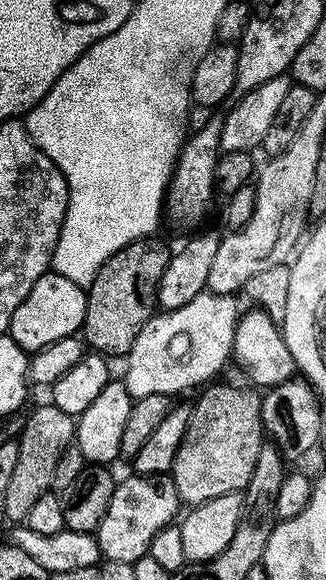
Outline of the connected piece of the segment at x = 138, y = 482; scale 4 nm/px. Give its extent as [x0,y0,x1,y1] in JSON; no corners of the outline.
[94,475,182,564]

